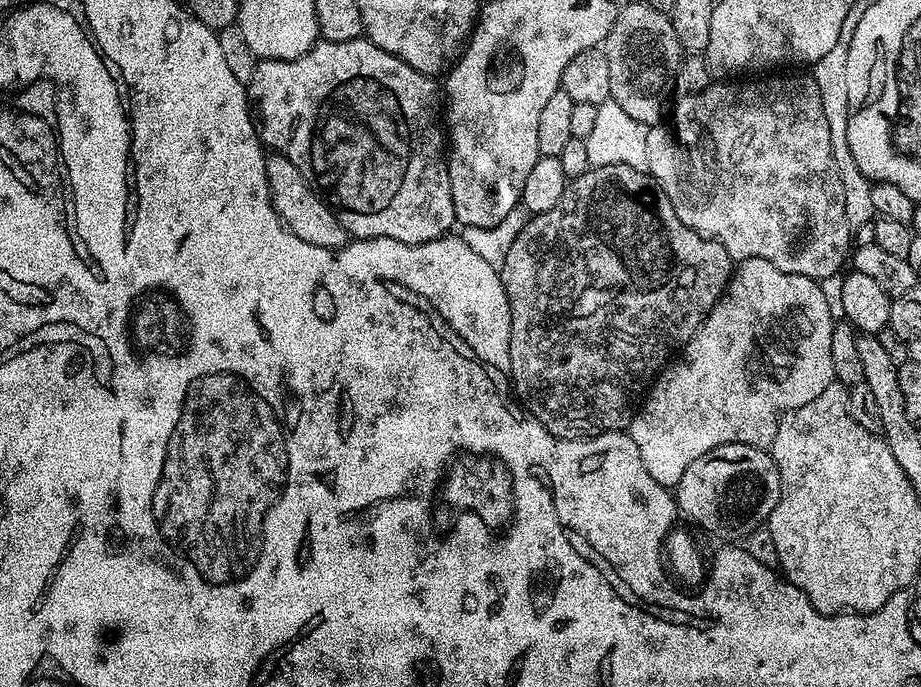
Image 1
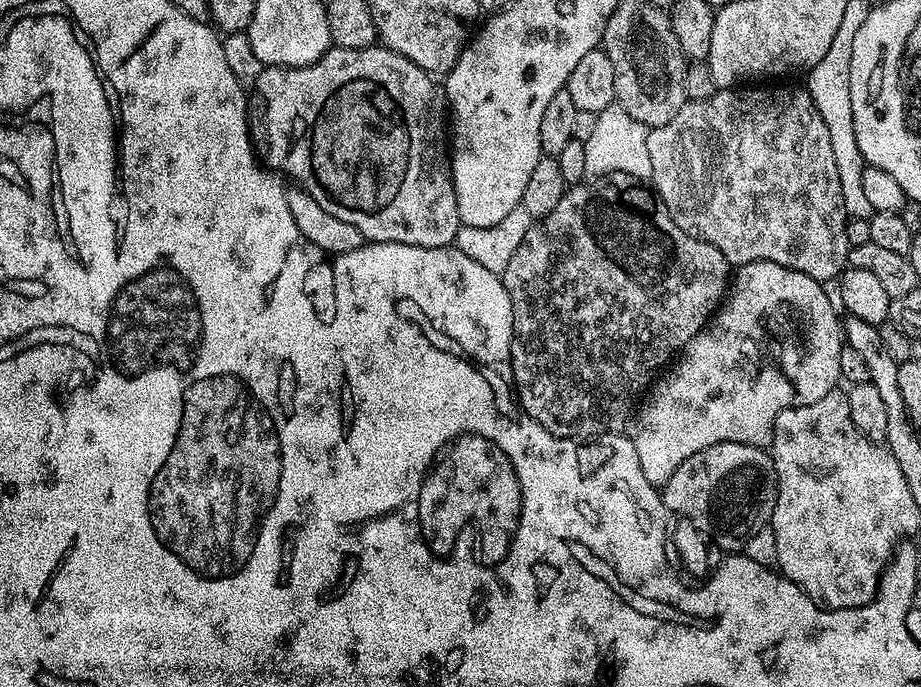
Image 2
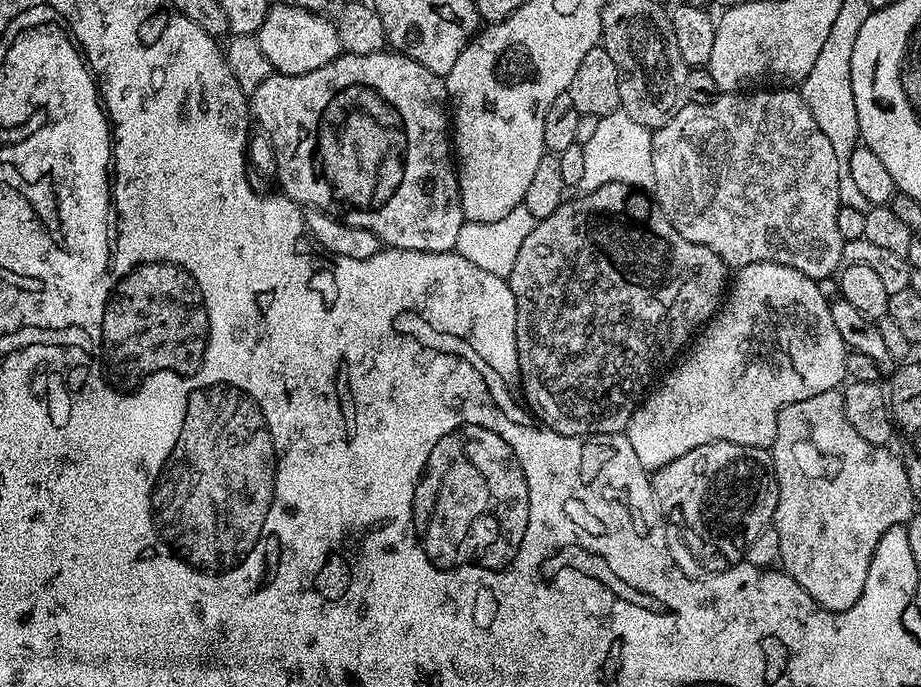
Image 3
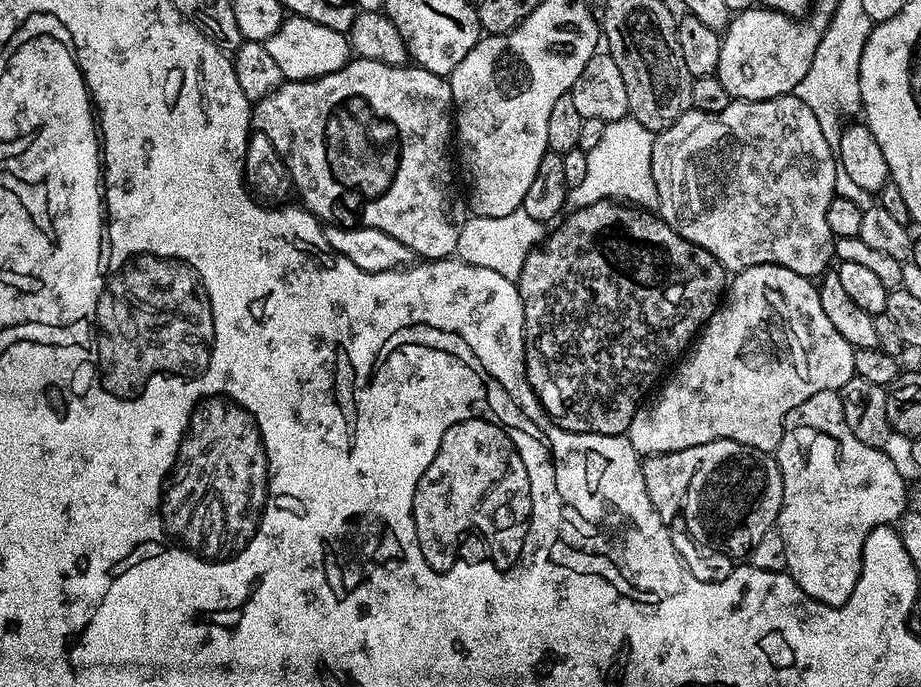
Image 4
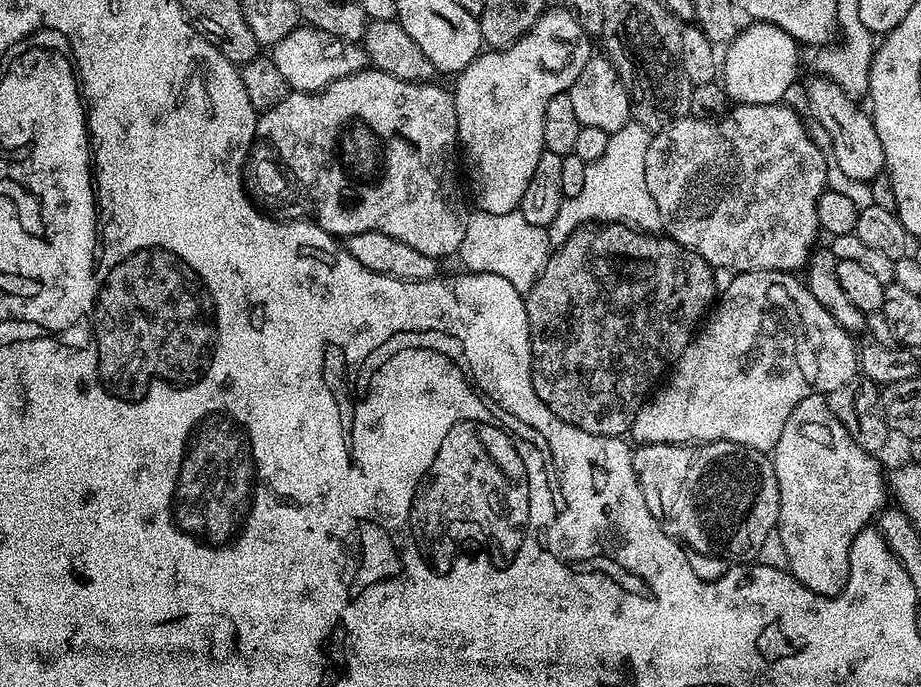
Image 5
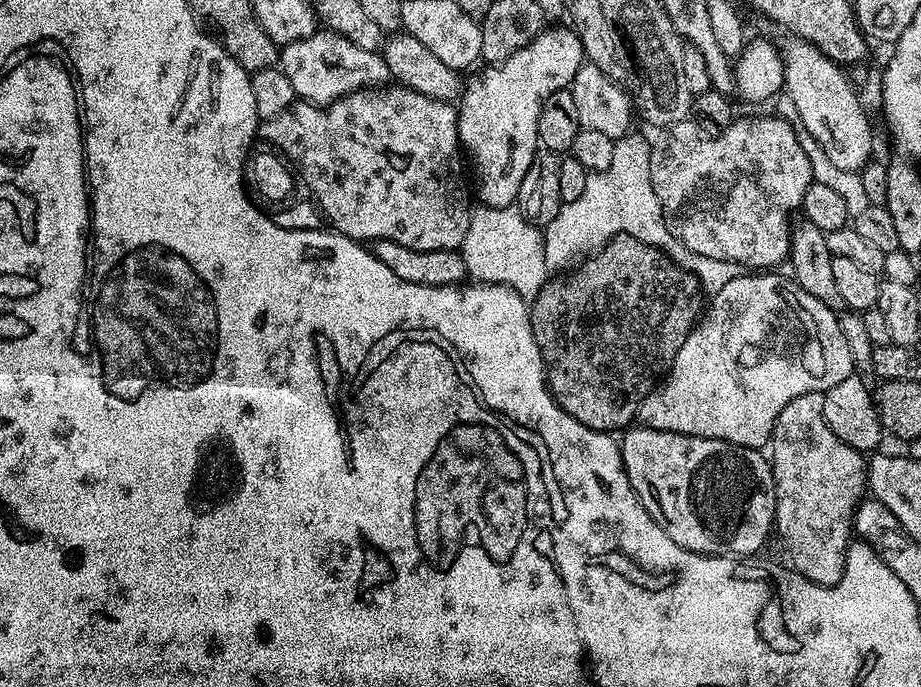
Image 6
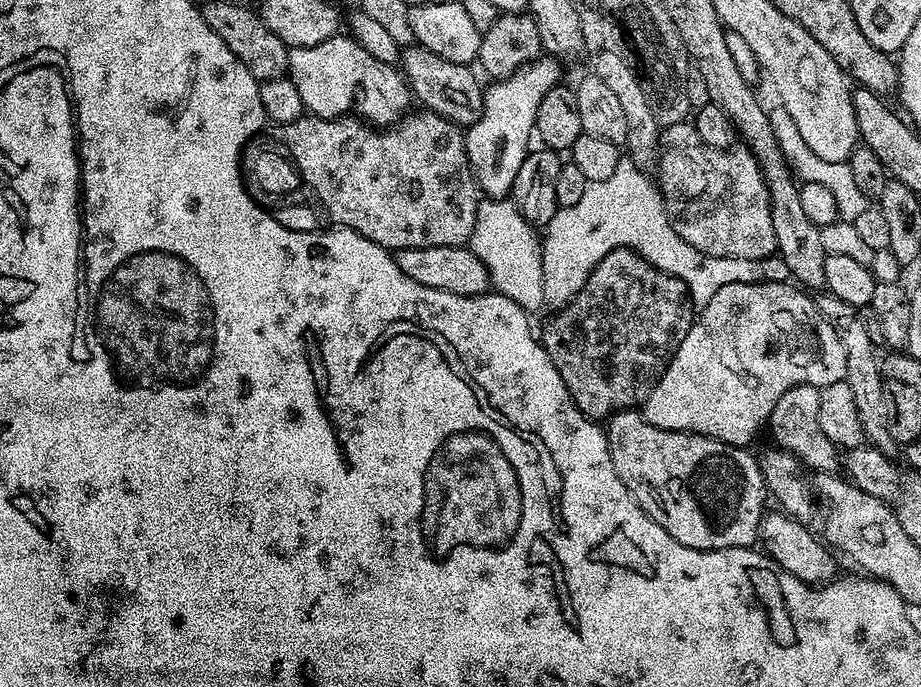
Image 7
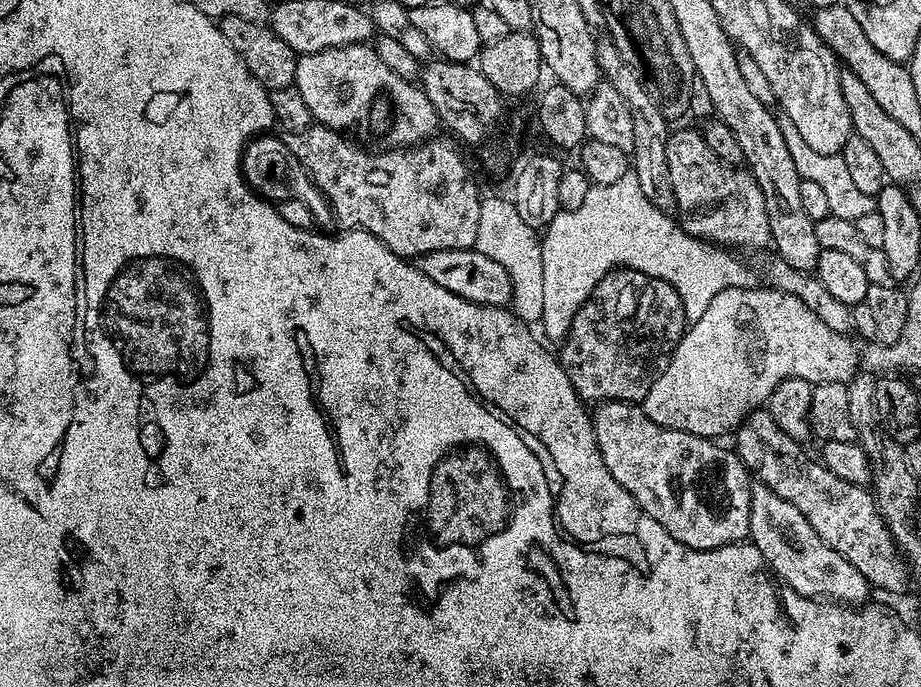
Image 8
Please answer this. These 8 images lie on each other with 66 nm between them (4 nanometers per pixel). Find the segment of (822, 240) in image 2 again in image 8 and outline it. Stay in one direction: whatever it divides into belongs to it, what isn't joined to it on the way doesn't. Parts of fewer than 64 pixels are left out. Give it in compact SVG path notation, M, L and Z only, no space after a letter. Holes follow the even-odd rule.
M688 128L682 129L681 132L673 131L669 135L666 142L666 162L670 170L670 186L676 199L675 211L680 212L678 223L691 236L697 236L699 240L711 242L716 246L727 246L732 250L764 247L767 249L771 245L772 235L770 218L766 218L766 202L751 172L723 164L710 150L710 146L706 146L703 135L699 131L691 132Z

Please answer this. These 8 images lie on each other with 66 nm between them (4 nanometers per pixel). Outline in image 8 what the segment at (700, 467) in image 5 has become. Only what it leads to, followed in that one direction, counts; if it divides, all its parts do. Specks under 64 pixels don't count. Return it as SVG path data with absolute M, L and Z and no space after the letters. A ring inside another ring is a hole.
M605 400L597 408L592 429L606 470L674 539L688 548L707 550L741 543L748 536L754 480L731 447L723 448L723 443L707 436L658 426L636 404Z

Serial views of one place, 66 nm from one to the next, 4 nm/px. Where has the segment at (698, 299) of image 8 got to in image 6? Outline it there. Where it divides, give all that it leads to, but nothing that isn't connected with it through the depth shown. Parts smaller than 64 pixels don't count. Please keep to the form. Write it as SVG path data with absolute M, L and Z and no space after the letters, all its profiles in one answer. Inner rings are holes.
M635 134L621 136L614 146L614 158L611 159L610 166L606 166L606 170L601 172L589 172L586 190L582 190L582 195L575 202L561 203L555 218L542 228L549 273L563 273L579 265L585 257L603 248L616 236L629 236L659 248L675 264L681 264L699 280L705 293L722 290L726 282L734 282L734 278L742 275L739 264L694 254L686 250L686 246L682 246L682 242L678 242L674 234L670 234L666 218L662 214L662 206L658 202L658 194L654 194L654 186L650 182L651 153L647 139L644 141Z

